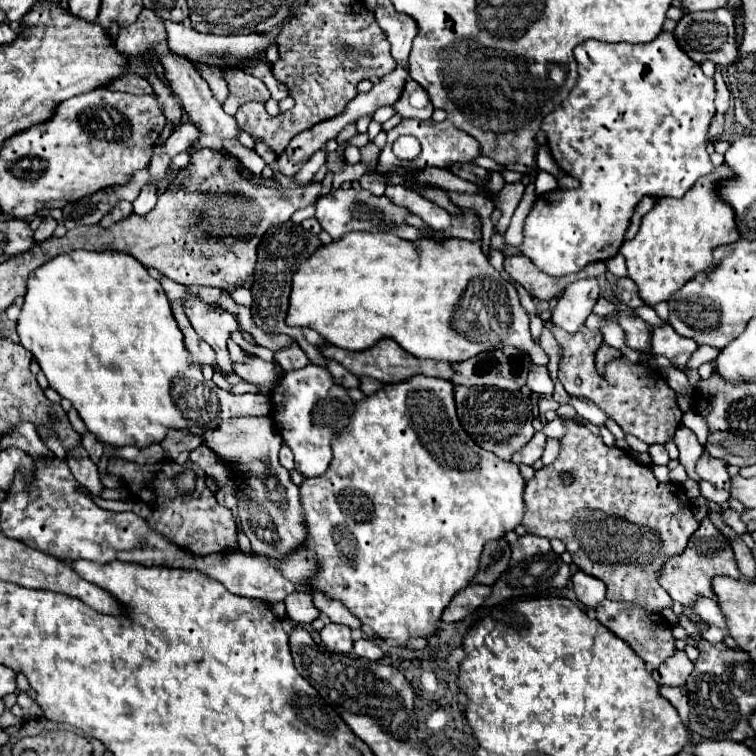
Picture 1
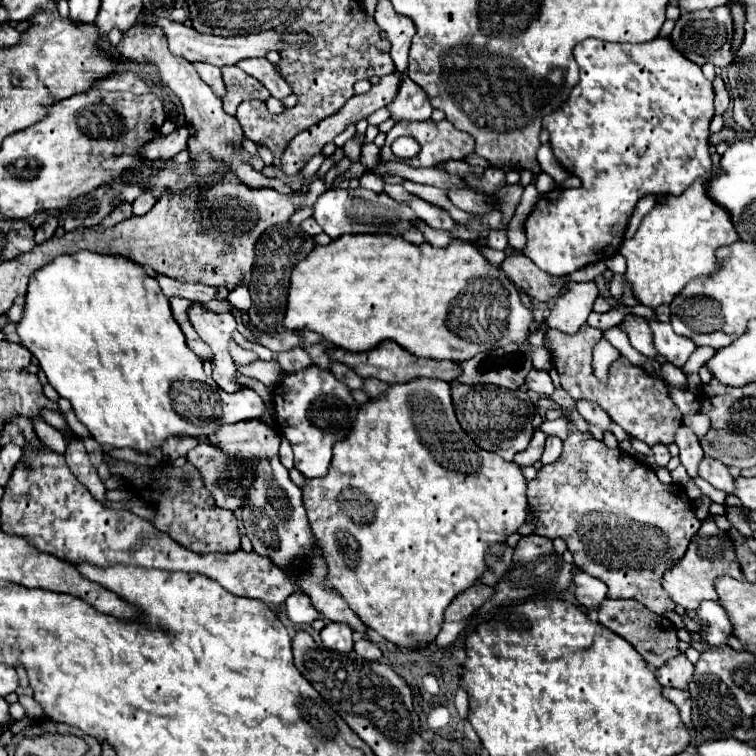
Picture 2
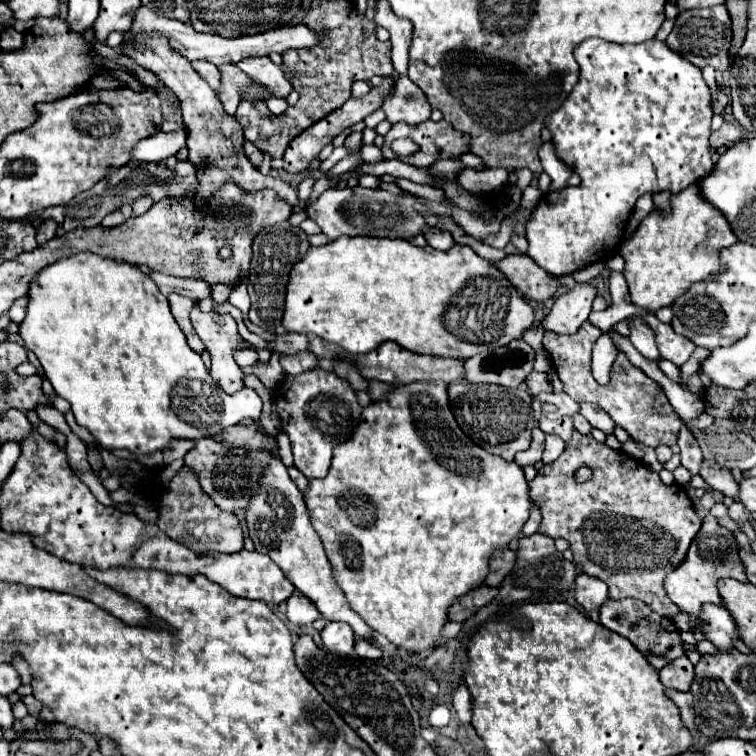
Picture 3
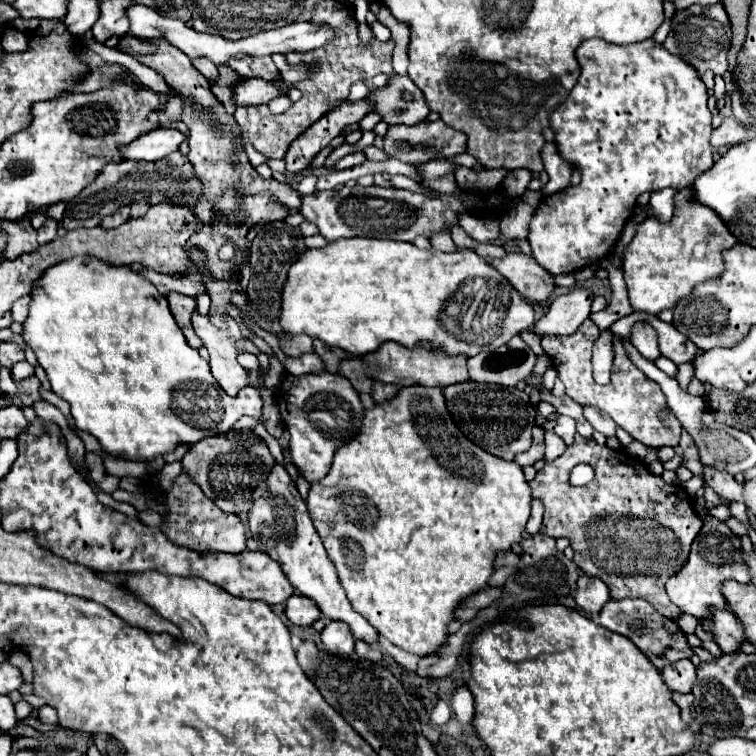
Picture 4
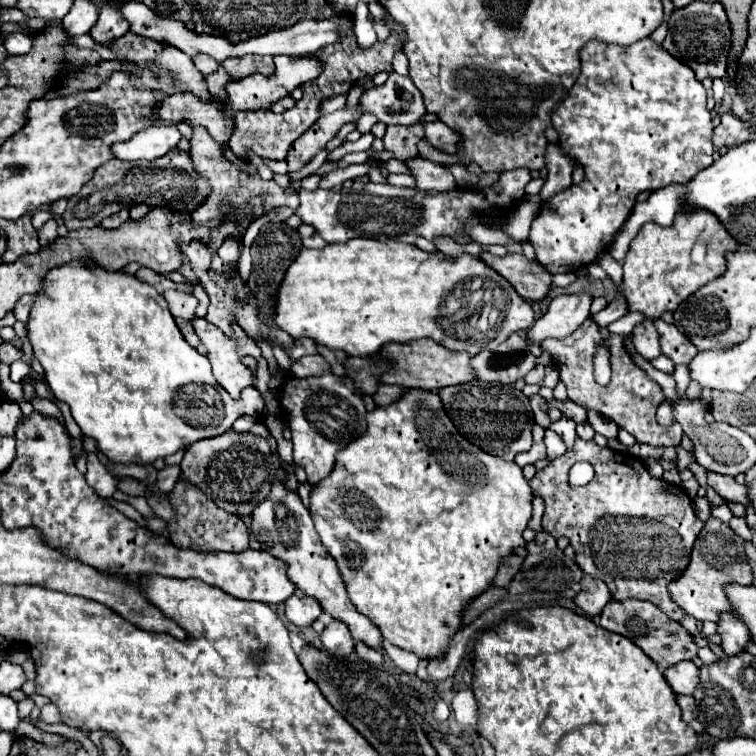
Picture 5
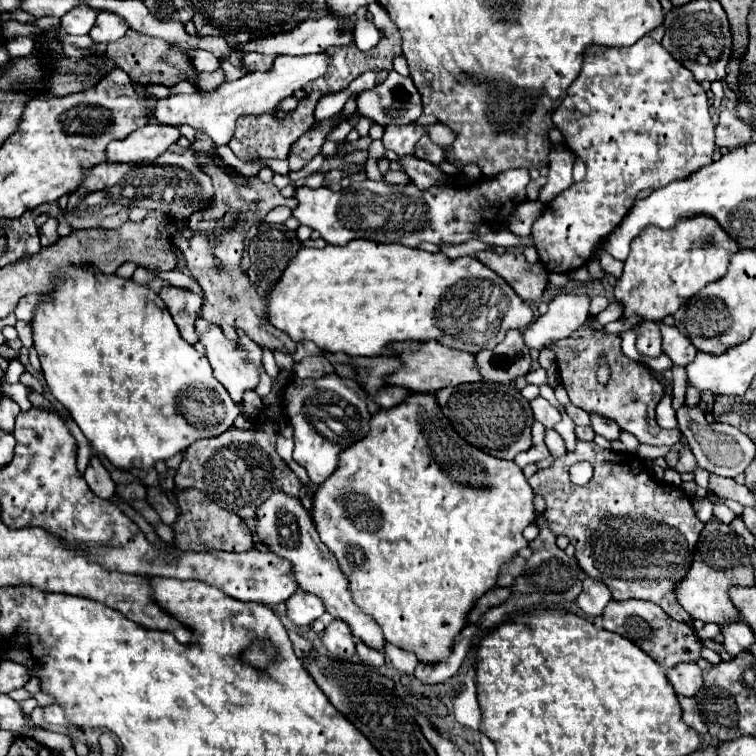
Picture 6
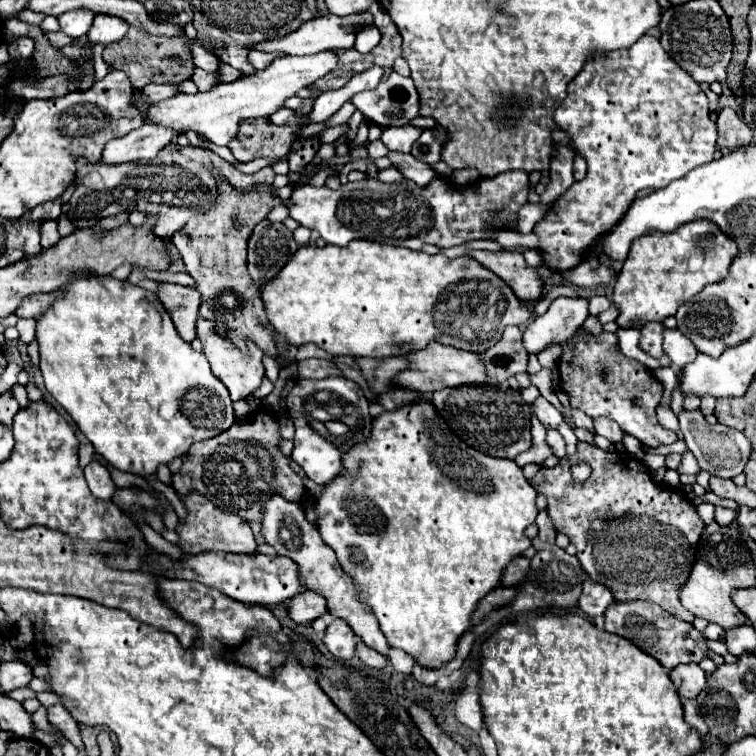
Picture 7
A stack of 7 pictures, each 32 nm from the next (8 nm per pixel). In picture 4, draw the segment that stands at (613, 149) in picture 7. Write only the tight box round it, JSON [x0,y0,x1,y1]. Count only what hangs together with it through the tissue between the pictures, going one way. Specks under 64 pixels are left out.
[528,40,714,276]

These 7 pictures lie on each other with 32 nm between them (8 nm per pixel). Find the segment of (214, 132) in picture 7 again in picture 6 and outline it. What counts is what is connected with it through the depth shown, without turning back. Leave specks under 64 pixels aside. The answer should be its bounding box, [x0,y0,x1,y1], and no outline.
[152,54,332,146]

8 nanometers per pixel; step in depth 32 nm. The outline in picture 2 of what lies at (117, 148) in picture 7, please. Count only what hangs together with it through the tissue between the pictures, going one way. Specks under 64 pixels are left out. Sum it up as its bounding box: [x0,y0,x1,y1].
[138,126,192,160]

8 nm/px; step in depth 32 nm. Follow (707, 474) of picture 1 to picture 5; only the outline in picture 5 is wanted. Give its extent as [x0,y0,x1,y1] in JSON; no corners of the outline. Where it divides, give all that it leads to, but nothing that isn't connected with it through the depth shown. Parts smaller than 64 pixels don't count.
[708,472,752,506]

